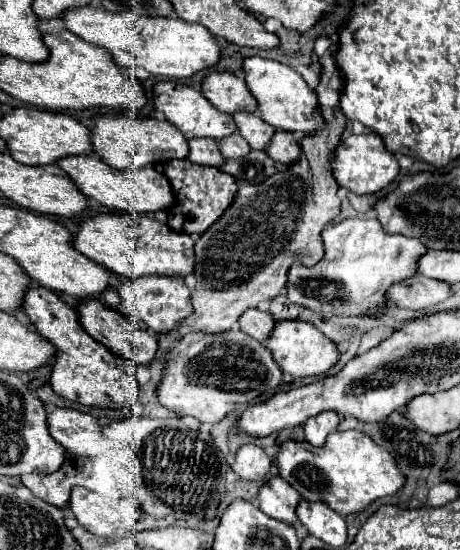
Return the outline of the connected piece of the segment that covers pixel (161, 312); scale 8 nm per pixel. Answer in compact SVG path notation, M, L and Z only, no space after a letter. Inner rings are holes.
M139 277L139 279L127 279L117 285L117 293L121 295L121 305L117 307L119 313L131 317L131 321L143 321L149 325L155 333L171 333L177 329L177 325L193 313L193 305L189 299L189 289L185 287L185 281L177 277Z

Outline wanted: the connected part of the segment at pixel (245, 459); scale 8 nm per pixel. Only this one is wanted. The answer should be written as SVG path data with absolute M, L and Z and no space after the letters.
M249 443L249 445L243 445L243 447L237 451L233 471L235 471L241 479L261 481L261 479L265 479L265 475L269 473L269 467L271 467L271 457L269 457L261 447Z

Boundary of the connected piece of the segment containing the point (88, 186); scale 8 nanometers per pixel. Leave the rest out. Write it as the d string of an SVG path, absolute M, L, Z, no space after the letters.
M77 155L77 157L63 157L57 161L57 165L75 181L79 191L91 199L97 199L99 203L107 205L109 209L127 211L127 213L157 213L167 211L175 205L175 193L169 185L167 177L161 175L155 169L127 169L117 171L109 167L105 161L101 161L95 155Z

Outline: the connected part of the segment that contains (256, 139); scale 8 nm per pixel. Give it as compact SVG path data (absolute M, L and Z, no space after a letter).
M239 111L233 115L235 123L237 123L237 129L239 133L249 141L249 145L253 149L259 149L259 151L265 151L269 147L269 141L275 133L275 129L265 123L257 113L245 113L245 111Z

